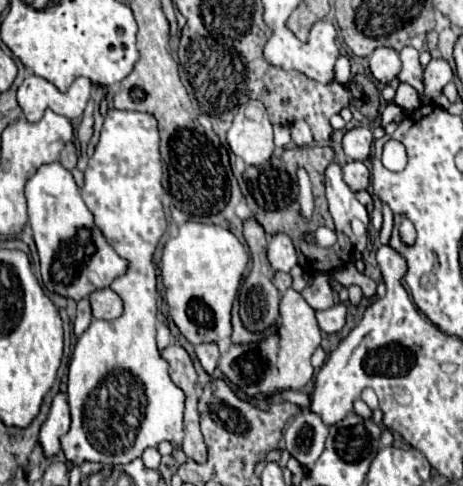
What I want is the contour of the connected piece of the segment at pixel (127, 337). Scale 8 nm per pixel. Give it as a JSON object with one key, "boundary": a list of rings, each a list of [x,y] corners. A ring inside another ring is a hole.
{"boundary":[[[109,109],[105,123],[95,145],[95,153],[85,169],[85,185],[81,189],[83,201],[95,217],[95,225],[103,231],[115,251],[129,261],[129,269],[123,277],[115,279],[111,289],[125,301],[125,311],[119,319],[101,321],[93,319],[87,331],[79,337],[73,359],[69,363],[69,407],[71,407],[71,429],[61,437],[61,449],[69,463],[81,465],[83,461],[97,463],[129,463],[147,447],[157,447],[161,441],[175,441],[183,431],[183,391],[169,379],[167,363],[161,359],[155,343],[155,315],[157,315],[157,285],[155,285],[155,263],[153,253],[161,241],[167,219],[161,205],[161,155],[157,119],[149,113]]]}

